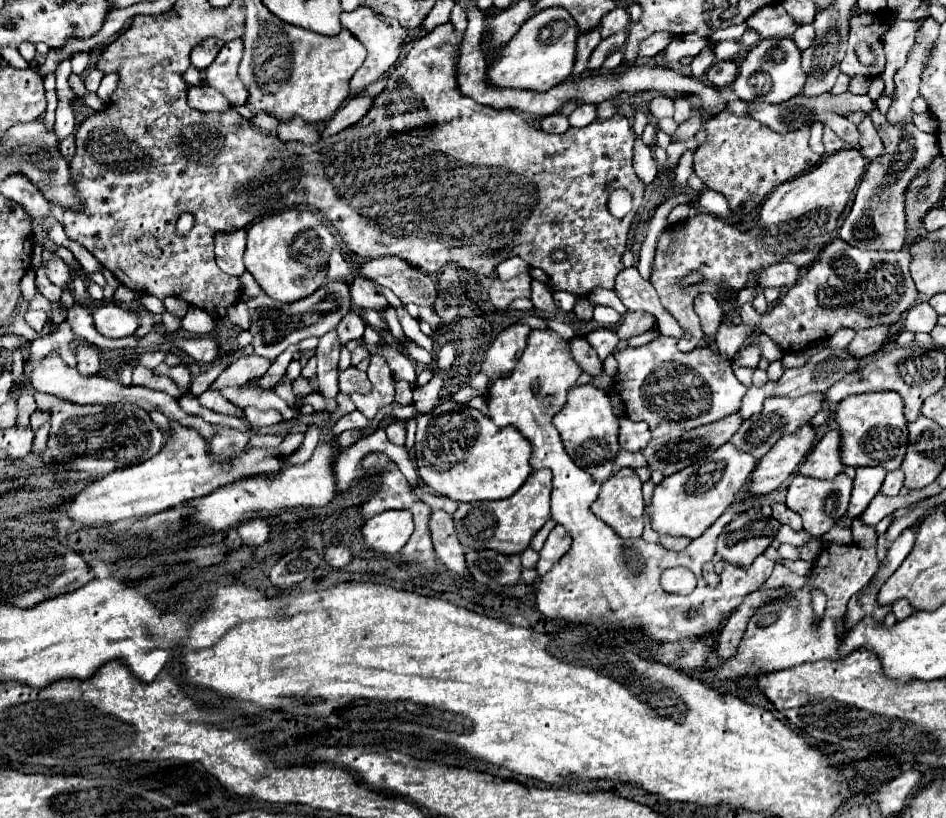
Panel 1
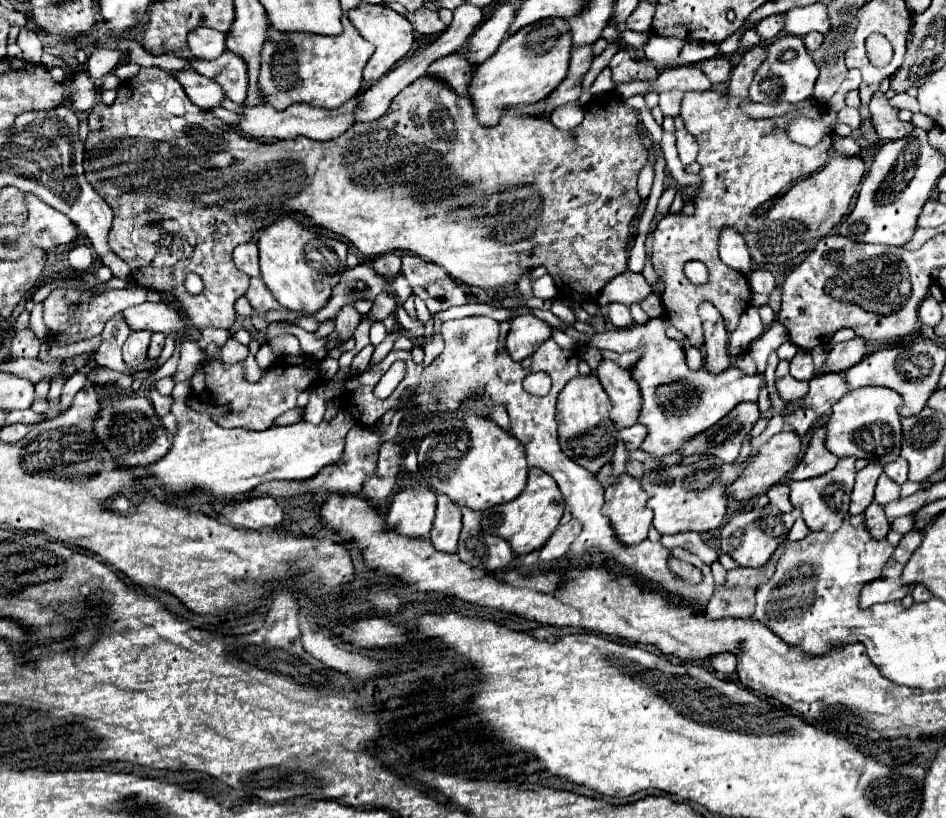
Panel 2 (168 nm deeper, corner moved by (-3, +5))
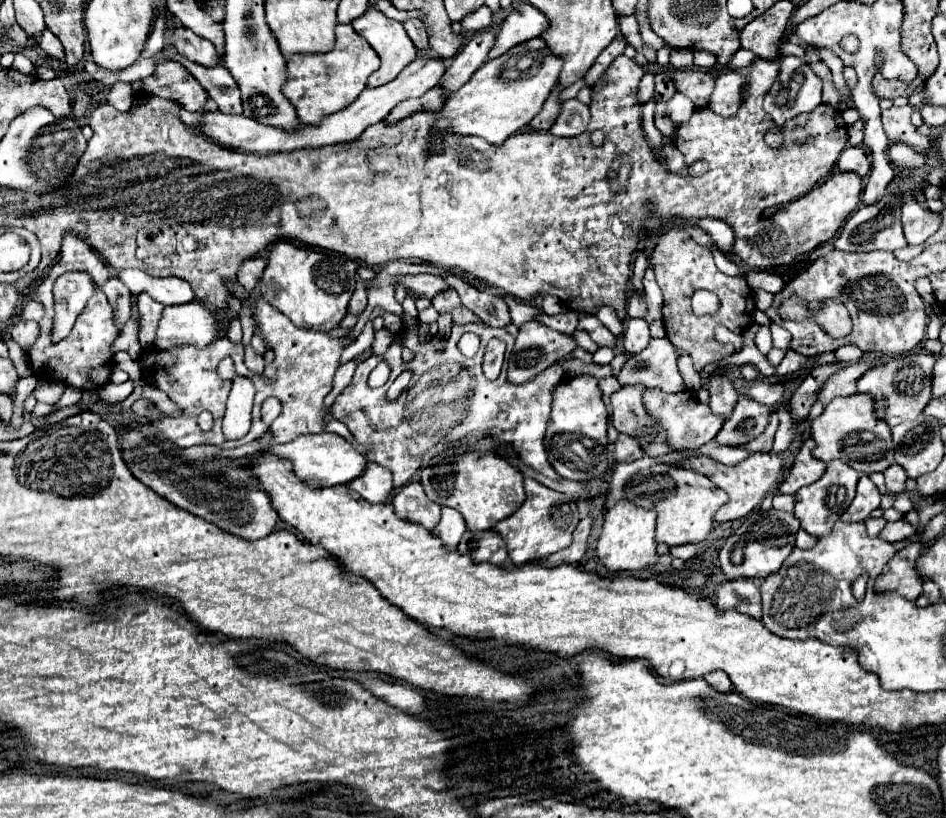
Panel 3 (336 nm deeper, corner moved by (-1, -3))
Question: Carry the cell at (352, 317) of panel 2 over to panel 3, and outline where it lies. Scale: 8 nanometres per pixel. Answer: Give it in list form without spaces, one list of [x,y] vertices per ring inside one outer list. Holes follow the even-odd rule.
[[[359,281],[357,287],[355,287],[355,293],[351,295],[347,313],[349,313],[349,315],[359,315],[359,313],[363,313],[365,305],[367,305],[367,291],[365,291],[365,283]]]

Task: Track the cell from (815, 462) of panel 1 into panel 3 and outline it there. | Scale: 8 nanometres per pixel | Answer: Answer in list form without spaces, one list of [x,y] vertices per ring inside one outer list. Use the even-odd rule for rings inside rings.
[[[807,439],[801,447],[801,451],[797,453],[795,457],[795,463],[791,467],[791,473],[787,475],[787,479],[779,485],[779,493],[795,493],[797,489],[805,487],[805,485],[811,485],[815,483],[823,473],[825,473],[825,465],[823,461],[817,461],[813,457],[813,451],[815,449],[815,441],[813,439]]]

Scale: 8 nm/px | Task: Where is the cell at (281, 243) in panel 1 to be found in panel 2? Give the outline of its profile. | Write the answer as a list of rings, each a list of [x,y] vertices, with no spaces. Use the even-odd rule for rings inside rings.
[[[283,217],[257,235],[261,279],[273,297],[291,311],[317,313],[331,297],[343,269],[347,269],[347,245],[341,241],[319,241],[315,233],[305,229],[297,219]]]

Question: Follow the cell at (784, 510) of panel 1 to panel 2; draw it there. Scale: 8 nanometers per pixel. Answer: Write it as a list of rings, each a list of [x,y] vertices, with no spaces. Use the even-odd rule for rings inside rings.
[[[785,483],[775,485],[767,495],[769,495],[771,503],[775,503],[781,511],[791,511],[793,509],[791,507],[791,501],[789,501],[789,487]]]

